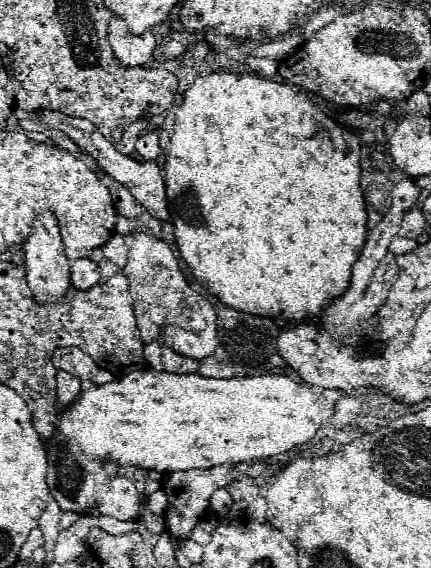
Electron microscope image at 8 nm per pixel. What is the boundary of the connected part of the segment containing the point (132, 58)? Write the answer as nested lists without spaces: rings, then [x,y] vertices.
[[[113,18],[109,22],[109,44],[123,66],[143,66],[155,49],[156,40],[152,31],[135,36],[127,30],[123,20]]]

